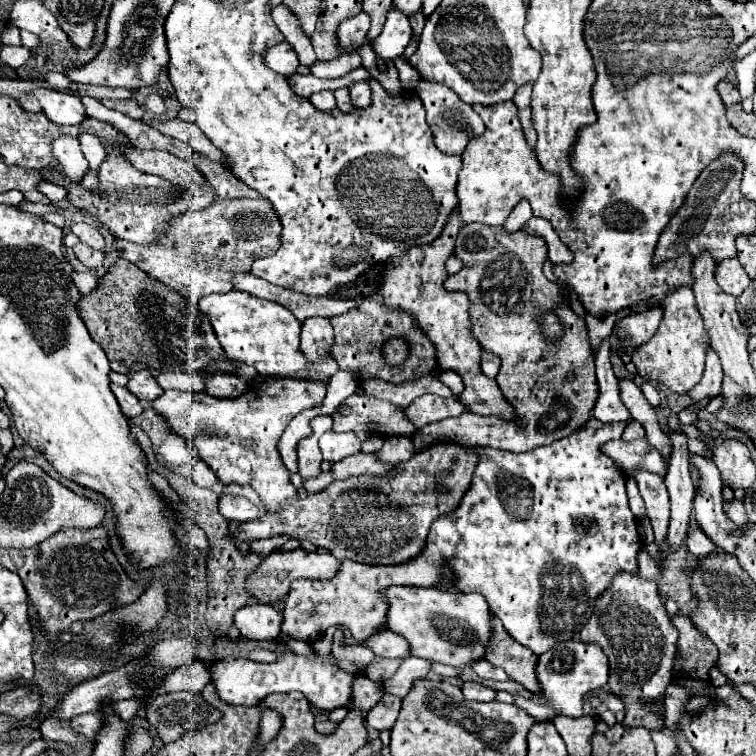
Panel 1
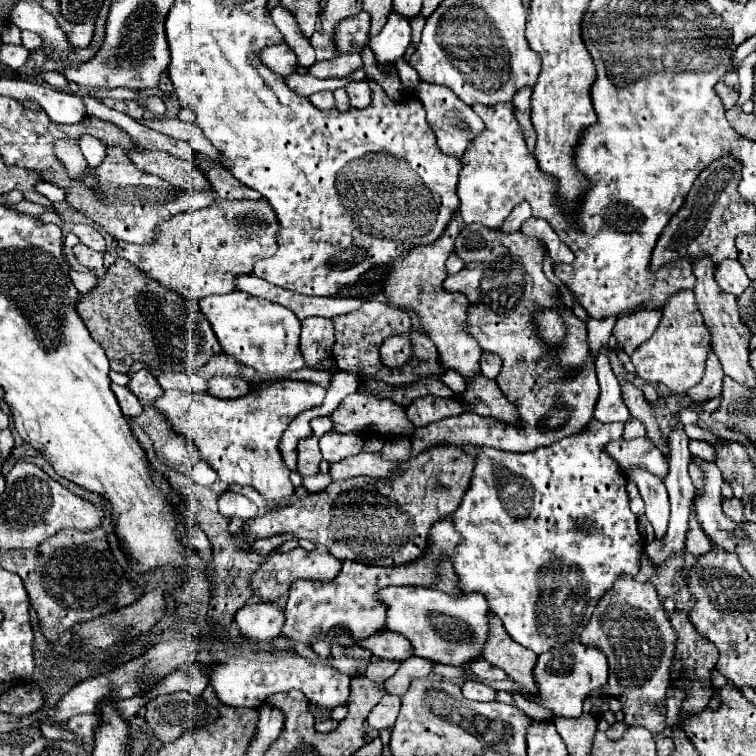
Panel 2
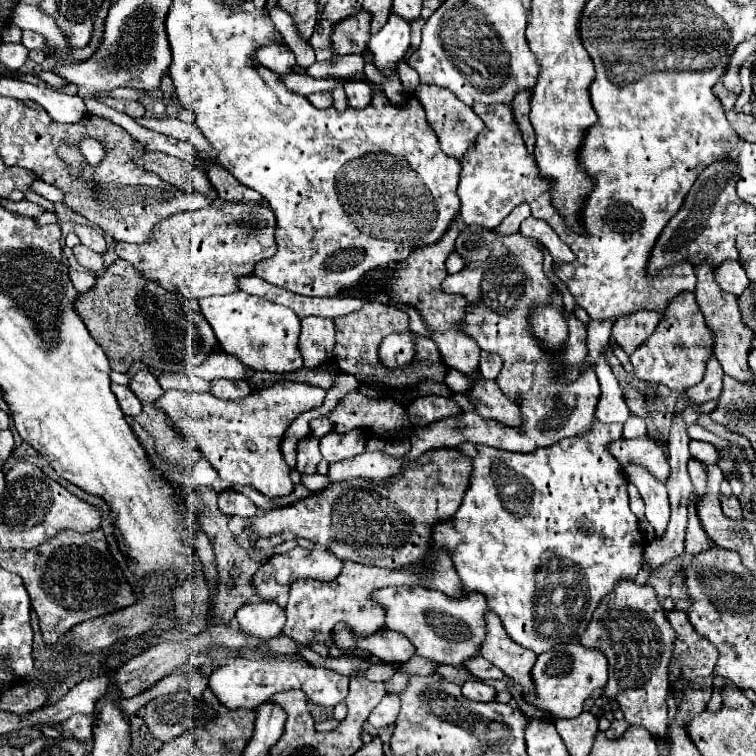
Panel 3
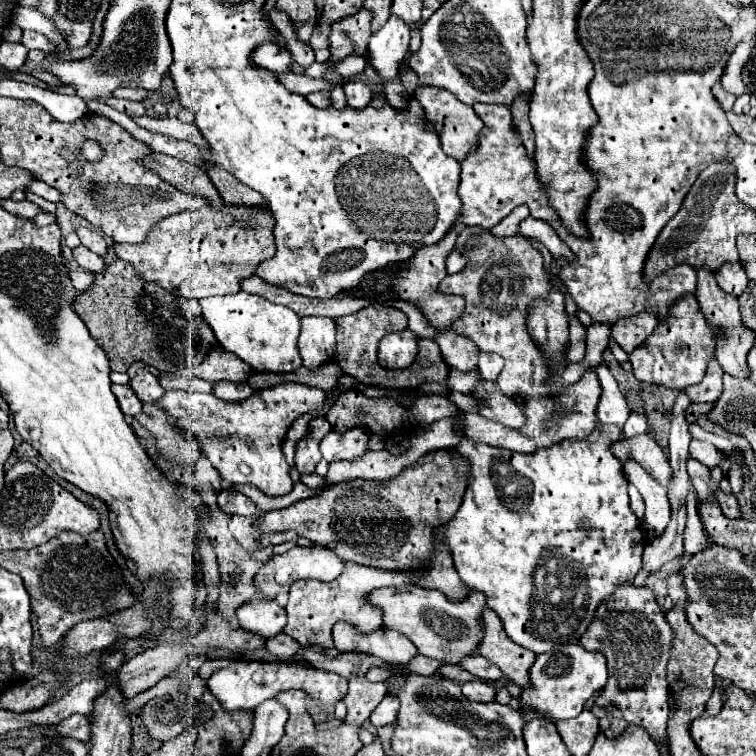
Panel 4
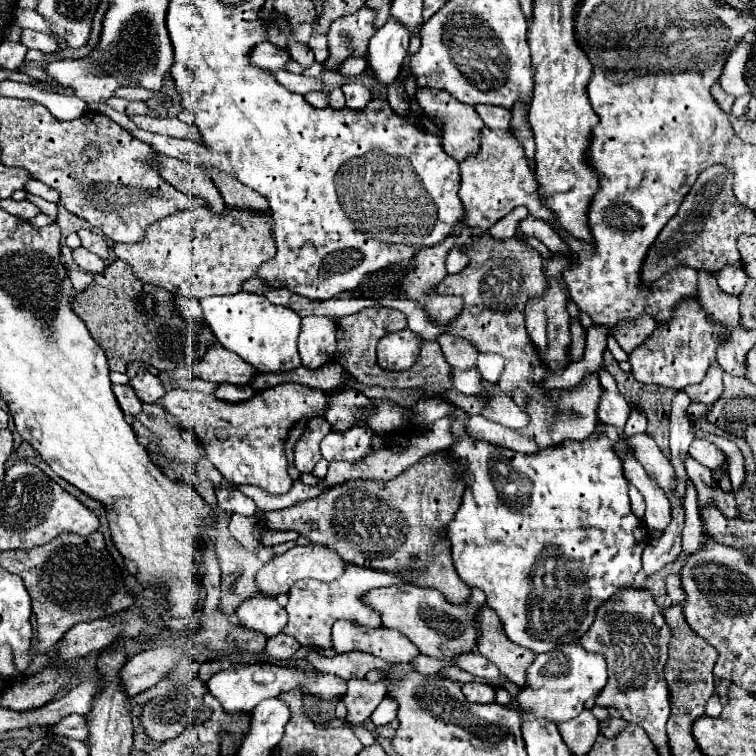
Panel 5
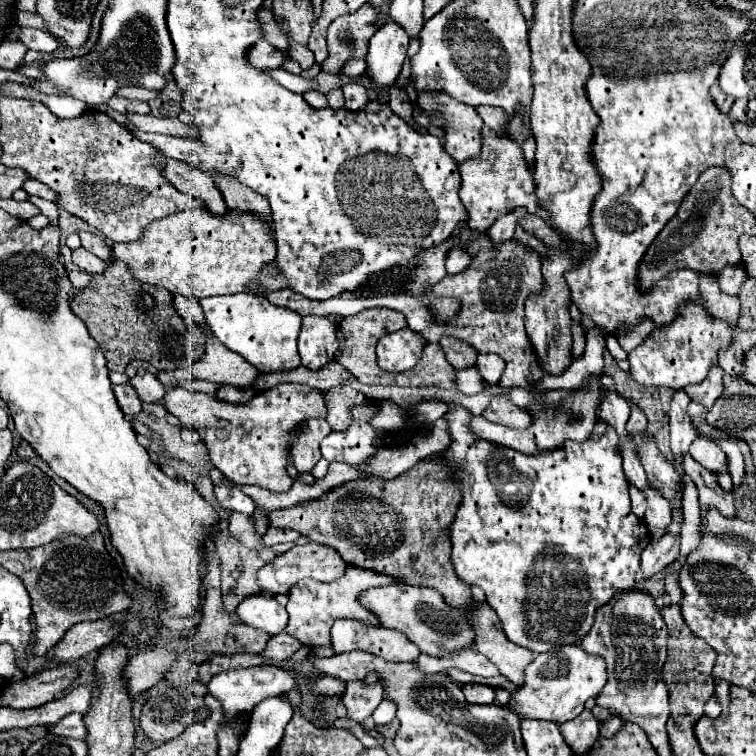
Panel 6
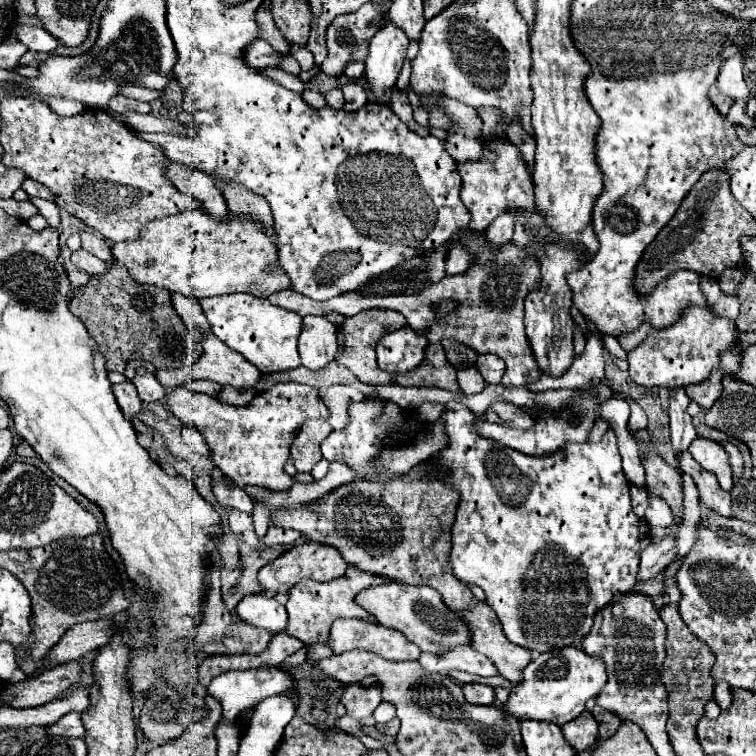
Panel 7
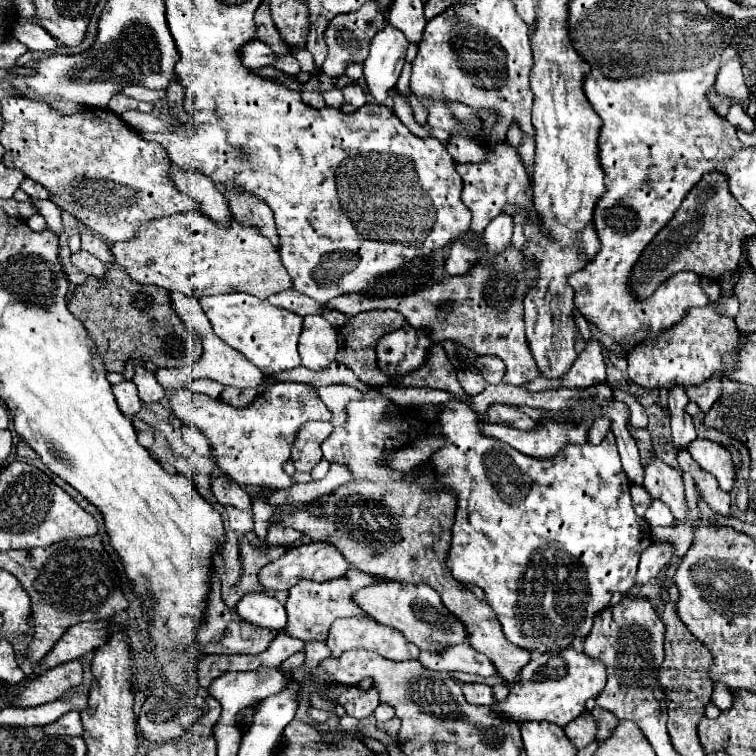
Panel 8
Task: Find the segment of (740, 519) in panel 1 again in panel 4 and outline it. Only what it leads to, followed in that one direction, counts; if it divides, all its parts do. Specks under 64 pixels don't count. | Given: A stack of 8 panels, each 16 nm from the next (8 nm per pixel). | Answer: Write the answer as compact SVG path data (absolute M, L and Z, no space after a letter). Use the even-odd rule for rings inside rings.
M718 490L716 502L720 504L720 510L726 518L740 518L740 510L738 510L738 502L736 502L734 494L724 494L722 490Z

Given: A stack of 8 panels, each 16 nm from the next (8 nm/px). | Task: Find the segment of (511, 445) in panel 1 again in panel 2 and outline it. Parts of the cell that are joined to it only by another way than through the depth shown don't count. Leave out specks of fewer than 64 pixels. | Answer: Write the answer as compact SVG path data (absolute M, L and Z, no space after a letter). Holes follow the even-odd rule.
M496 228L460 230L456 238L456 254L464 260L464 268L458 274L448 276L442 282L442 288L446 292L460 292L468 298L466 330L484 352L494 352L504 360L496 382L500 384L504 396L520 408L524 424L520 424L520 428L512 428L508 424L500 424L498 420L480 418L474 412L462 412L456 418L416 428L410 436L410 458L422 454L424 448L442 444L460 446L468 442L508 452L532 452L540 446L550 446L566 436L582 434L590 428L600 386L594 364L590 362L586 324L562 306L560 314L564 316L568 328L566 340L558 348L552 348L534 334L532 316L536 308L552 306L554 296L558 294L556 284L552 284L542 272L544 250L546 248L538 238L528 238L522 232L502 234ZM572 368L580 368L578 378L566 382L564 376Z

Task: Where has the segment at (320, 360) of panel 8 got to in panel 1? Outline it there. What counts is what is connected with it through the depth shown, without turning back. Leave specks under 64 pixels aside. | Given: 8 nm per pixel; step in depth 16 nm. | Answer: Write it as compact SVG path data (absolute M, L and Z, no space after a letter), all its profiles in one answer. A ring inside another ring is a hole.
M312 316L302 322L300 350L304 352L304 356L310 364L314 364L320 356L330 354L332 340L334 340L334 330L332 330L332 322L328 318Z

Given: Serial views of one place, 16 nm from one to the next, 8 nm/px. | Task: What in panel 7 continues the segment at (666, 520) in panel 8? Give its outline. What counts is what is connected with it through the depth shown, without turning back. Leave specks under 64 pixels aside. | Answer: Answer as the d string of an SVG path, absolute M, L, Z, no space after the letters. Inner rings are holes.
M650 494L650 506L646 510L644 520L648 522L648 526L670 526L674 522L674 516L662 498Z

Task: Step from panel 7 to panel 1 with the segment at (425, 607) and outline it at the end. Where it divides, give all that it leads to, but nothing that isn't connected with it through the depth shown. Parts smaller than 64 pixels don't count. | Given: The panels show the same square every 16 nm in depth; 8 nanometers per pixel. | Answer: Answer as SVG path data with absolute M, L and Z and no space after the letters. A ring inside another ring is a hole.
M416 586L386 588L382 596L388 604L386 624L392 632L402 634L410 642L412 656L456 668L464 668L484 658L484 648L490 640L490 610L484 596Z

